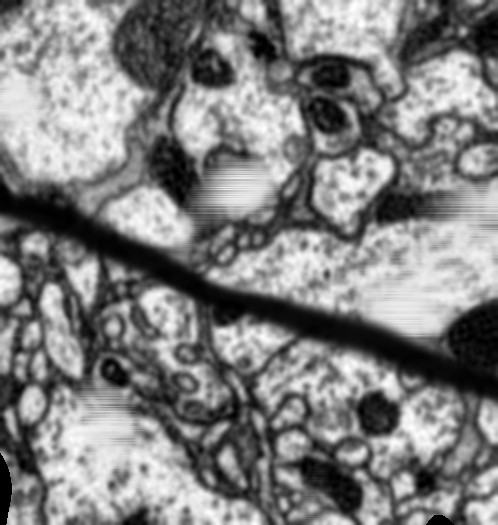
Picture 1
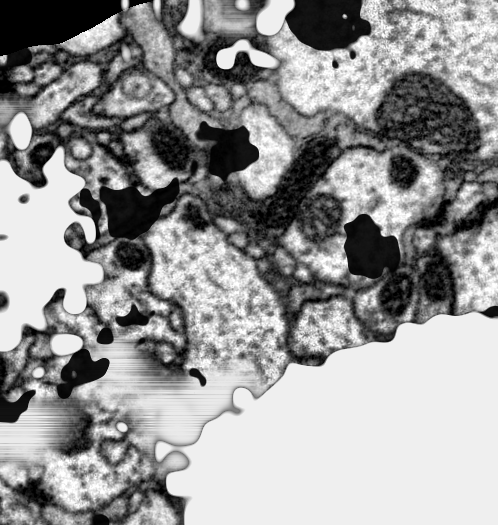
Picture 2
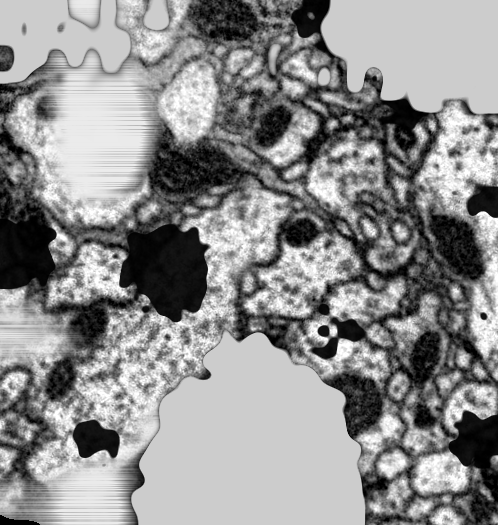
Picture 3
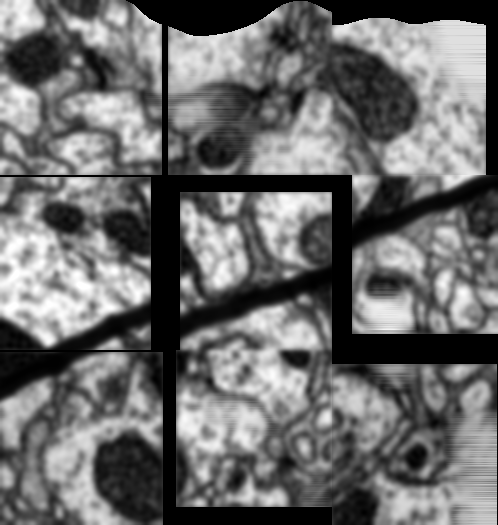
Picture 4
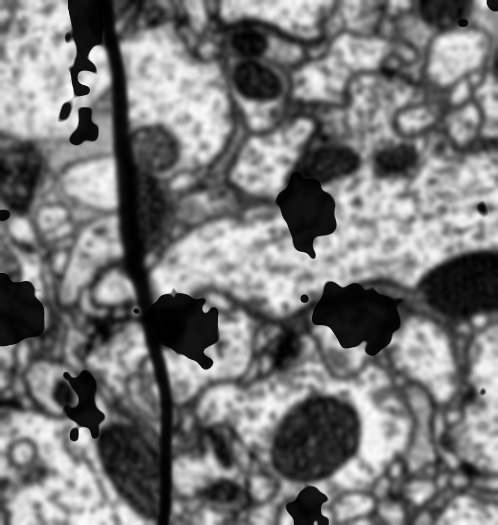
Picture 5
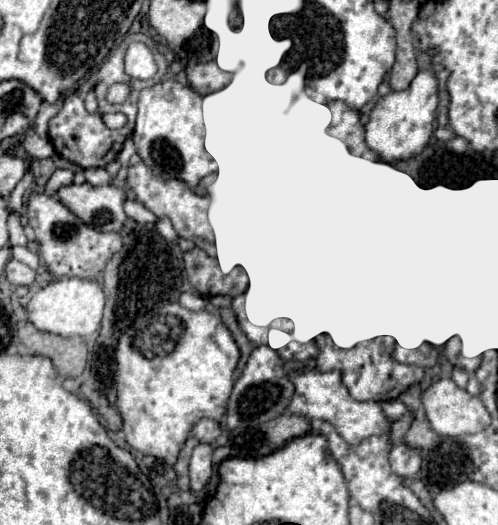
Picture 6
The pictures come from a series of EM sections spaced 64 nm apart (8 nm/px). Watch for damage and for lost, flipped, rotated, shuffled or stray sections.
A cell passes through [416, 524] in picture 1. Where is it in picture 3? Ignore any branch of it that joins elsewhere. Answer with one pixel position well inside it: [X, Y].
[420, 509]

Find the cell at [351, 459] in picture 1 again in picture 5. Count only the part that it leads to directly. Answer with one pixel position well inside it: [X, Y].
[260, 489]

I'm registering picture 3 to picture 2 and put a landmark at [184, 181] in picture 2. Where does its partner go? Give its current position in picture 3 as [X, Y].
[260, 151]

